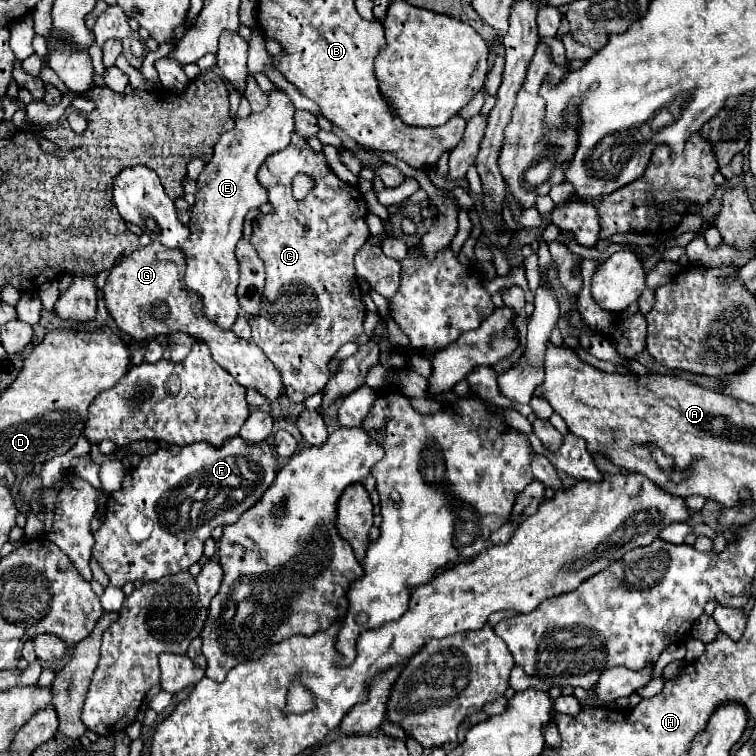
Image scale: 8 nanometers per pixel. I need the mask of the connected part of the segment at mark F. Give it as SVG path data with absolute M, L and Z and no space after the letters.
M240 435L224 441L220 447L200 441L158 449L156 453L142 457L140 465L124 477L120 491L108 495L106 521L94 533L96 545L92 549L92 557L100 563L114 587L134 581L158 581L166 575L188 571L188 567L202 557L204 541L210 537L214 527L236 523L244 511L260 501L262 493L276 477L276 467L278 463L270 443L248 443Z

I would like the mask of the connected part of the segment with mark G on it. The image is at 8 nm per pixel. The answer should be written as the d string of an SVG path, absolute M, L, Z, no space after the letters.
M152 241L112 267L104 287L104 299L118 329L134 339L170 335L174 331L184 331L192 337L198 337L208 343L214 361L220 363L242 387L262 393L268 403L276 403L282 395L282 377L278 369L268 361L268 357L264 357L264 353L260 353L260 349L256 349L256 345L206 319L202 297L184 285L184 259L182 249L168 249Z

